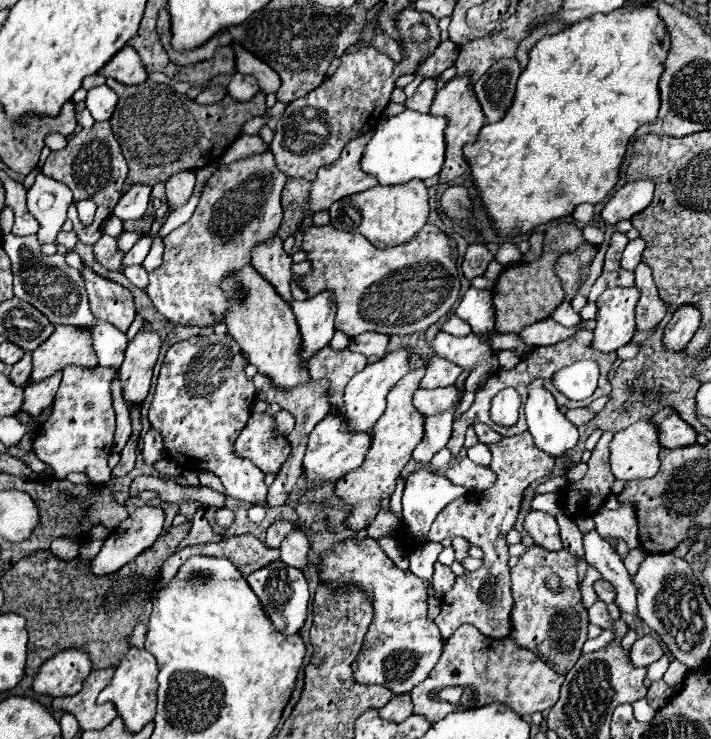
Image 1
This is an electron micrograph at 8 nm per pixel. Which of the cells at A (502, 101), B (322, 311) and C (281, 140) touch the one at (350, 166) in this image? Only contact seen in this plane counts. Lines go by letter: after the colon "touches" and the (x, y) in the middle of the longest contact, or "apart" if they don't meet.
A: apart
B: apart
C: touches (340, 154)

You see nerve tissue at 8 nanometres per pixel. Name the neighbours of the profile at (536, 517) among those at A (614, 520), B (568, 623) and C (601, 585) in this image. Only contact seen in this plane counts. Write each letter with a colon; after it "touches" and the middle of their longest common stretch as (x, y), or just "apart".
A: apart
B: touches (548, 549)
C: apart

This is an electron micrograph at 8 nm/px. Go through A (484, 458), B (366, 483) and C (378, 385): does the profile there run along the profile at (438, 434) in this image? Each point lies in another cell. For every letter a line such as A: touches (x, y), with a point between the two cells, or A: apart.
A: apart
B: touches (421, 438)
C: apart

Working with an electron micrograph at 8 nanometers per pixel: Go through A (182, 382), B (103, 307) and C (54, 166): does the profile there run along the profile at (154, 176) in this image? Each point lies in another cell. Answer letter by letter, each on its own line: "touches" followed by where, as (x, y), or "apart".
A: apart
B: apart
C: touches (121, 152)

